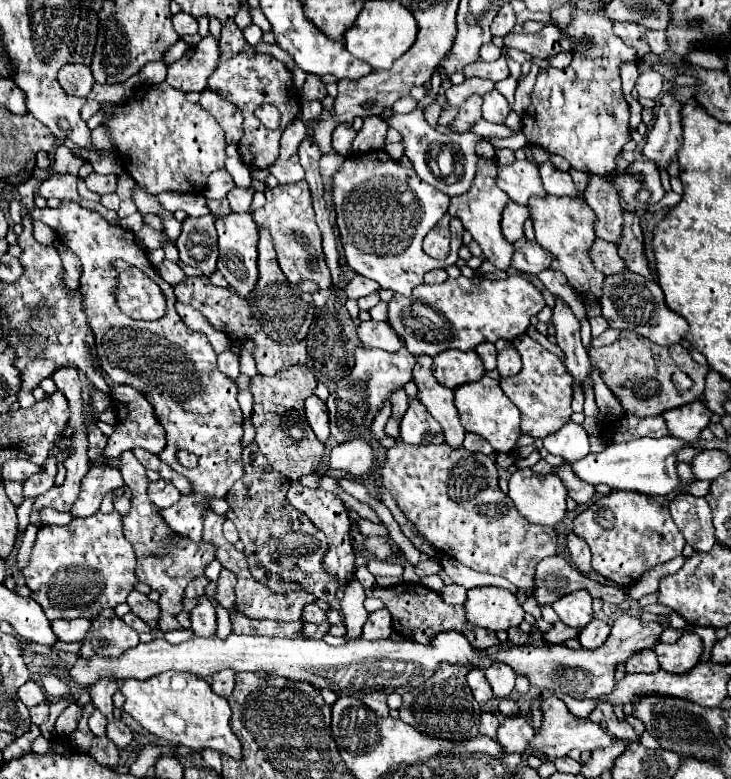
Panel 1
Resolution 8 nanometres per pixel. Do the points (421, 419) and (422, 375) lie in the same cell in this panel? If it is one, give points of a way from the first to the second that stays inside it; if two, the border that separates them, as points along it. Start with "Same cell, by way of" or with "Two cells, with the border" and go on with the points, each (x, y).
Two cells, with the border (416, 399), (422, 405), (425, 405), (429, 414), (437, 420), (438, 425), (441, 425), (444, 443)

